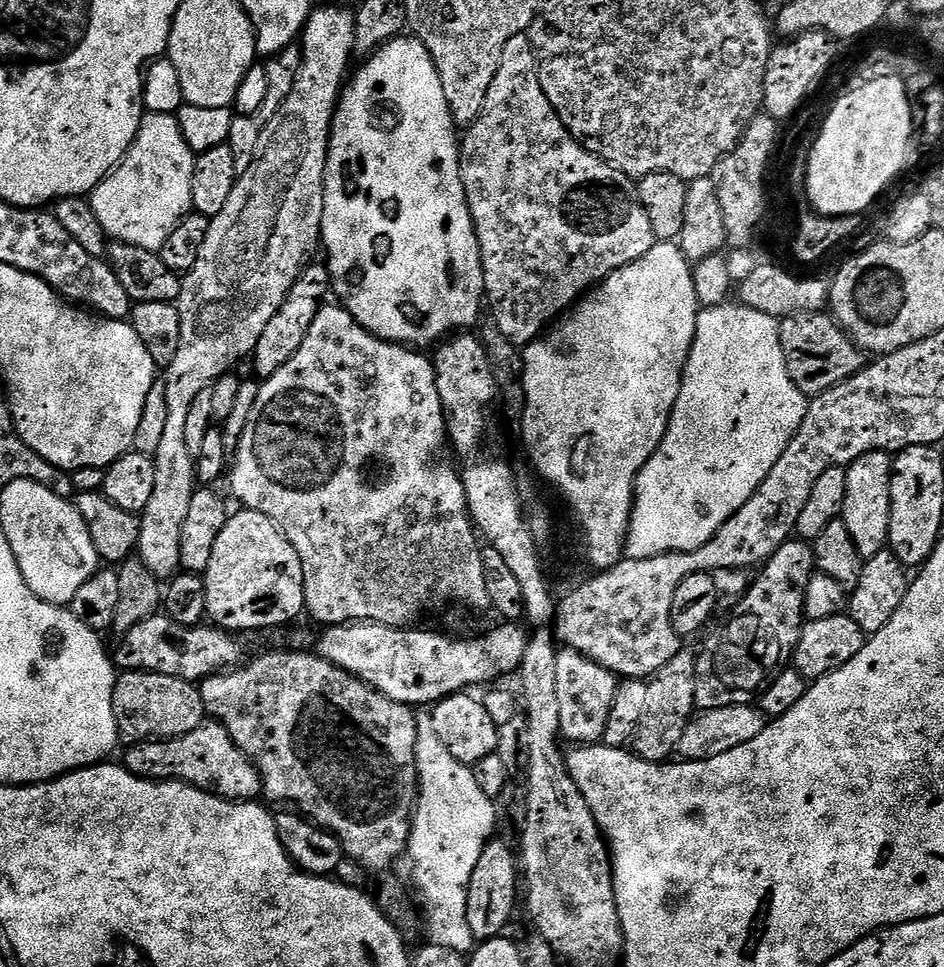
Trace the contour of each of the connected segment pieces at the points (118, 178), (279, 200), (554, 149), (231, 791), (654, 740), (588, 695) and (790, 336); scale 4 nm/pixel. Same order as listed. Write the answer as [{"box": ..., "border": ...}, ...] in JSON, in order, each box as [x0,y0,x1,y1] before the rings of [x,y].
[{"box":[90,111,197,253],"border":[[[149,111],[145,115],[144,125],[138,130],[135,142],[120,165],[90,193],[92,209],[94,214],[98,214],[98,222],[102,222],[105,233],[113,241],[159,253],[166,238],[170,238],[180,221],[193,211],[192,179],[196,169],[196,157],[197,153],[187,144],[182,126],[175,115]]]},{"box":[138,7,356,578],"border":[[[351,7],[313,8],[302,33],[298,79],[286,102],[282,102],[274,118],[270,118],[266,130],[262,130],[256,156],[250,166],[237,175],[230,199],[226,201],[226,206],[222,206],[222,214],[211,217],[212,225],[206,234],[206,242],[202,244],[202,251],[198,254],[198,262],[194,262],[192,269],[183,277],[178,301],[182,318],[182,346],[178,346],[178,355],[174,362],[170,362],[162,380],[166,386],[169,413],[162,442],[154,455],[154,498],[150,498],[150,506],[146,506],[140,516],[138,556],[157,578],[171,578],[181,571],[182,528],[186,526],[190,498],[198,487],[194,450],[186,442],[186,418],[190,414],[190,406],[194,406],[194,398],[209,391],[219,376],[229,375],[239,360],[247,361],[255,353],[258,338],[262,338],[262,330],[270,326],[270,318],[278,314],[294,282],[298,282],[305,268],[313,263],[315,256],[312,255],[321,251],[328,139],[332,137],[332,118],[349,75],[348,63],[356,52],[355,29],[356,14]]]},{"box":[460,34,657,346],"border":[[[521,34],[506,42],[506,50],[502,50],[502,62],[498,66],[498,74],[494,74],[494,82],[490,82],[490,90],[486,94],[486,106],[482,106],[482,114],[473,124],[467,125],[460,145],[460,177],[466,194],[466,202],[470,210],[470,218],[474,222],[474,230],[480,247],[482,270],[484,271],[484,290],[486,308],[492,311],[491,323],[497,332],[503,334],[514,346],[527,346],[537,339],[555,321],[563,317],[589,290],[601,284],[606,277],[614,274],[622,266],[645,256],[657,244],[654,230],[650,226],[650,218],[646,218],[646,210],[640,201],[640,190],[637,181],[620,172],[613,164],[599,160],[593,152],[587,152],[577,140],[566,130],[562,118],[550,106],[550,98],[542,90],[540,75],[536,69],[536,52],[532,49],[531,39]]]},{"box":[122,719,264,802],"border":[[[209,719],[190,734],[169,740],[141,740],[122,757],[122,763],[135,776],[147,780],[181,780],[224,800],[252,802],[263,793],[264,783],[252,759],[234,742],[219,720]]]},{"box":[634,646,697,761],"border":[[[688,646],[681,647],[680,652],[648,680],[646,714],[642,714],[634,741],[634,751],[643,760],[667,761],[671,757],[668,755],[676,752],[678,742],[682,742],[682,734],[697,711],[694,694],[696,657],[697,653],[691,652]]]},{"box":[556,646,618,746],"border":[[[564,646],[556,653],[558,658],[558,702],[562,706],[562,722],[560,731],[565,741],[573,740],[576,746],[585,744],[599,744],[606,734],[606,721],[610,719],[610,708],[614,706],[614,694],[618,677],[608,668],[603,668],[589,656],[583,656],[578,650]]]},{"box":[780,312,865,398],"border":[[[800,312],[780,320],[780,341],[788,373],[803,396],[815,398],[864,369],[865,353],[828,314]]]}]

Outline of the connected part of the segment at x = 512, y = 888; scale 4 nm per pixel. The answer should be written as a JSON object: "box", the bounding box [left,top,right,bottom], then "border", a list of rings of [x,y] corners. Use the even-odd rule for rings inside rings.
{"box":[466,838,522,941],"border":[[[493,838],[485,844],[474,874],[470,874],[470,886],[466,894],[467,921],[475,941],[497,939],[511,920],[516,908],[516,883],[521,883],[522,868],[517,853],[504,840]]]}

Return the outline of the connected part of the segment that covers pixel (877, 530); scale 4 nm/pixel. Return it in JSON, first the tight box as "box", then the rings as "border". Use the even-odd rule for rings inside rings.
{"box":[842,452,893,557],"border":[[[867,452],[862,454],[846,468],[846,502],[842,506],[842,519],[846,530],[850,530],[850,538],[854,538],[854,546],[858,546],[858,554],[864,557],[873,556],[888,548],[890,534],[890,482],[892,481],[893,457],[886,452]]]}

